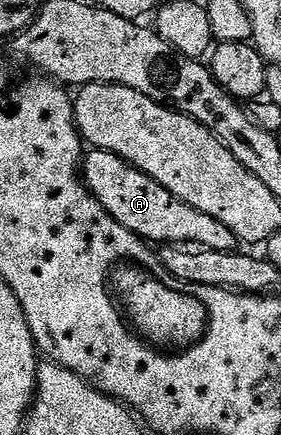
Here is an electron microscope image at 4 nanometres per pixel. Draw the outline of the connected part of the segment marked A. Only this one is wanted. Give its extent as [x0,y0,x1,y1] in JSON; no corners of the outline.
[80,149,240,251]

